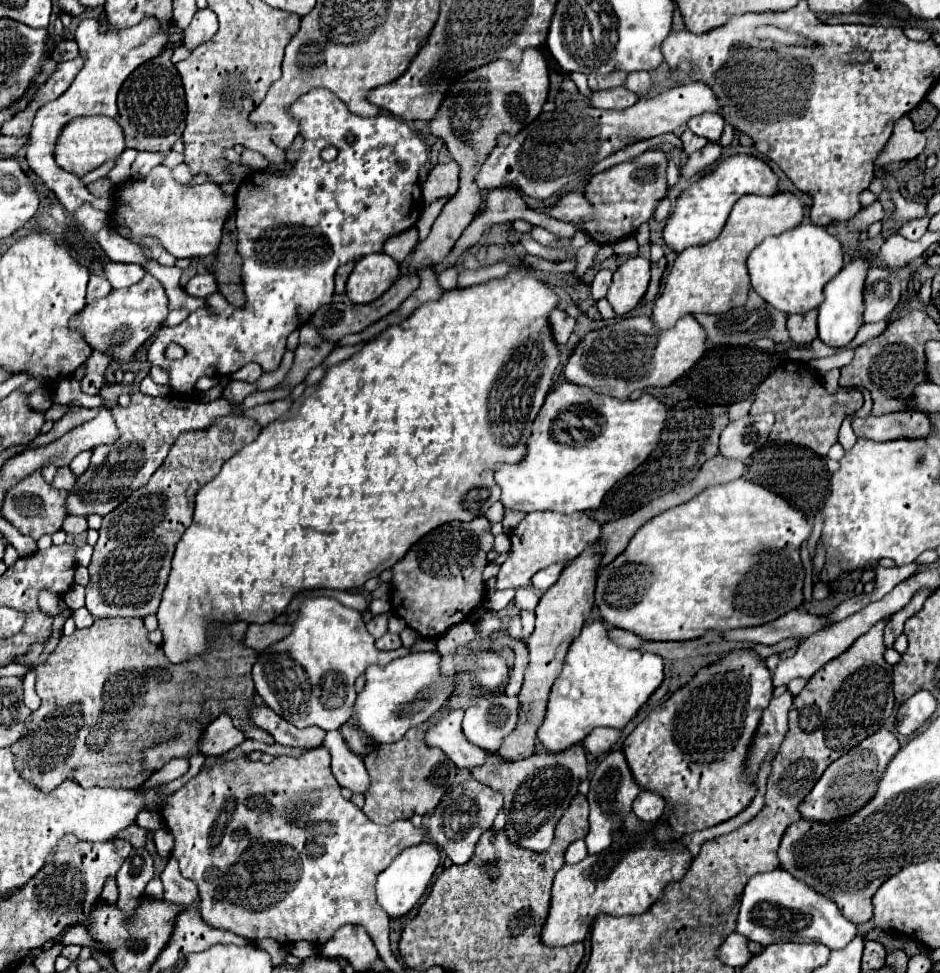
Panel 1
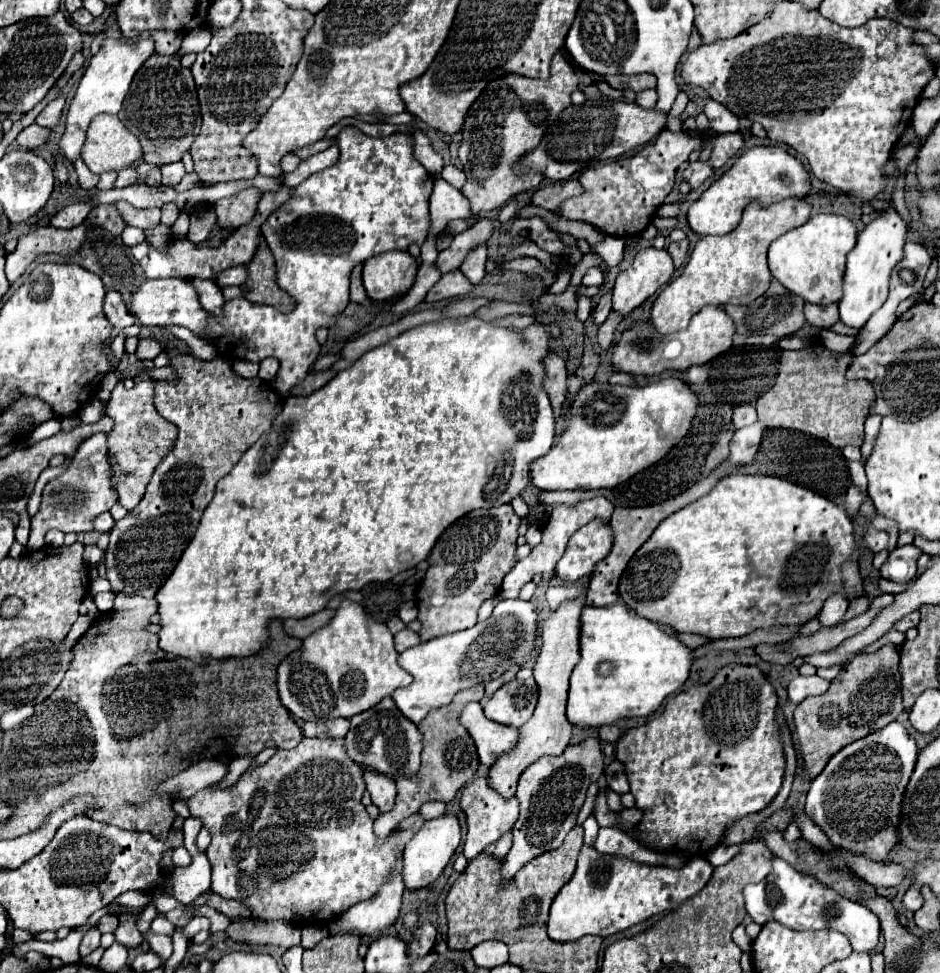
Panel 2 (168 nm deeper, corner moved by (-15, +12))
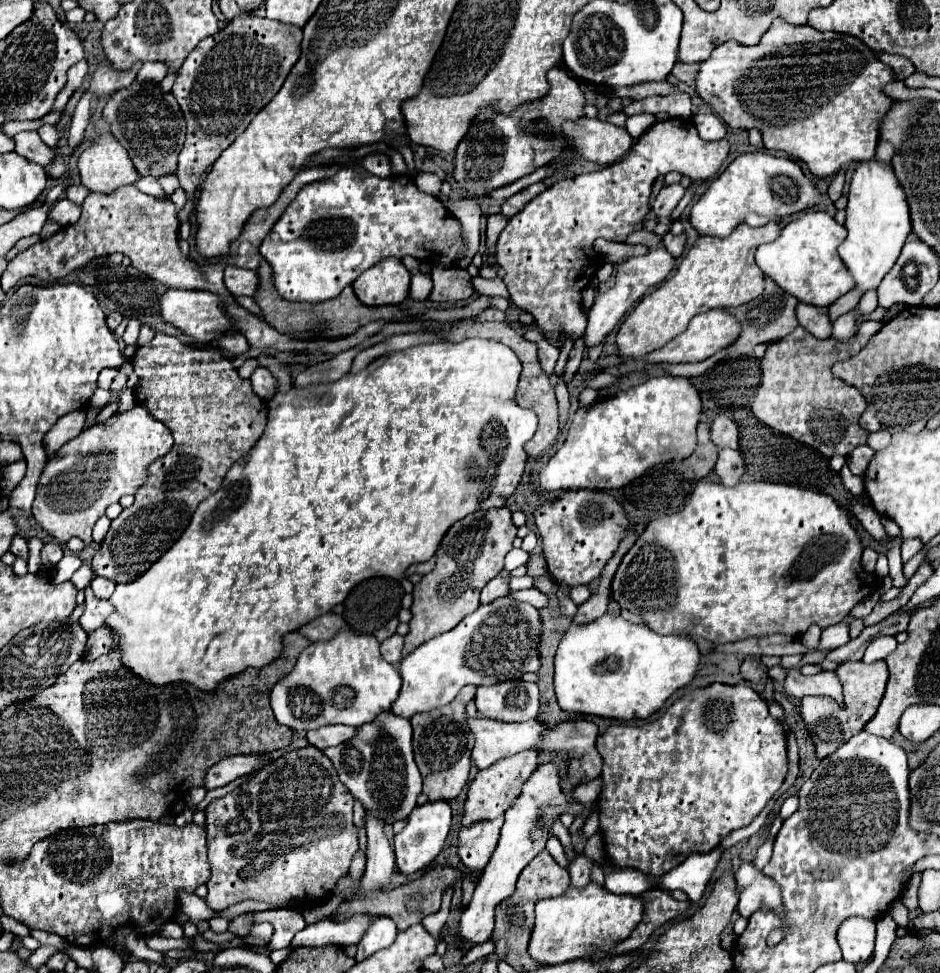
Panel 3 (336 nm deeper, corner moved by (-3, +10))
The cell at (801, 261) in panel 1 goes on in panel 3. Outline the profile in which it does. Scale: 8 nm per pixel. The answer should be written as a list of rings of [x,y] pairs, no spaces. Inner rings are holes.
[[[807,212],[789,222],[777,240],[757,248],[755,260],[765,276],[775,280],[785,292],[813,306],[831,306],[837,298],[855,288],[855,280],[837,254],[839,244],[847,238],[845,226],[837,224],[827,212]]]

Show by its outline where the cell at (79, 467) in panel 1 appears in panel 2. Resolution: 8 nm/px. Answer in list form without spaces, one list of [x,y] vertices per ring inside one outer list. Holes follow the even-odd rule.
[[[95,434],[95,436],[87,438],[81,444],[81,448],[75,452],[73,462],[67,468],[67,472],[45,484],[41,508],[31,518],[31,536],[27,542],[27,550],[35,552],[41,546],[45,546],[45,534],[51,528],[57,528],[61,532],[93,530],[91,520],[97,514],[107,512],[117,502],[117,494],[111,488],[113,484],[111,484],[109,476],[111,476],[111,470],[107,464],[107,440],[105,440],[105,434]]]

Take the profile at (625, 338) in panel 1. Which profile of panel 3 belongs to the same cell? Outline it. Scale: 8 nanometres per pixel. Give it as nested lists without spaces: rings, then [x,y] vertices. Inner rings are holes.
[[[709,310],[705,314],[697,314],[695,318],[691,318],[691,322],[689,322],[689,326],[687,326],[687,330],[683,334],[673,338],[663,348],[651,352],[647,358],[653,360],[653,362],[669,362],[669,364],[701,362],[701,360],[711,358],[719,350],[731,346],[739,338],[739,332],[741,332],[739,320],[735,320],[735,316],[731,316],[727,310]]]

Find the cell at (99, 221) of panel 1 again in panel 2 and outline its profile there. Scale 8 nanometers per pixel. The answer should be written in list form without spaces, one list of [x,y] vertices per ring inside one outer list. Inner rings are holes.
[[[127,226],[124,229],[121,238],[127,247],[135,246],[135,244],[140,244],[146,239],[142,229],[132,226]]]

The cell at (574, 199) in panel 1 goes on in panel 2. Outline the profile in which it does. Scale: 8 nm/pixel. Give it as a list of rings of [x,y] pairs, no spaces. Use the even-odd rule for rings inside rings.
[[[565,180],[565,182],[547,184],[547,186],[539,188],[533,194],[531,204],[545,208],[545,210],[557,210],[563,200],[573,198],[573,196],[581,196],[581,194],[583,194],[583,186],[577,180]]]

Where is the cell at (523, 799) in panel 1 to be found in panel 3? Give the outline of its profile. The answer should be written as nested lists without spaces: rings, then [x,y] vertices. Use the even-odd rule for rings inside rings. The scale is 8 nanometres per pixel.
[[[557,758],[551,762],[541,764],[533,776],[525,782],[519,798],[515,804],[505,812],[505,824],[501,830],[501,838],[497,844],[495,854],[491,856],[491,862],[479,876],[479,882],[475,886],[471,904],[463,910],[461,914],[461,924],[459,924],[459,936],[463,938],[463,952],[469,952],[473,946],[483,944],[491,940],[493,928],[495,928],[495,906],[501,900],[507,900],[515,892],[517,876],[521,874],[523,866],[531,862],[547,844],[547,840],[553,836],[553,822],[569,810],[569,802],[565,794],[561,792],[559,786],[559,776],[557,770],[565,766],[565,760]]]

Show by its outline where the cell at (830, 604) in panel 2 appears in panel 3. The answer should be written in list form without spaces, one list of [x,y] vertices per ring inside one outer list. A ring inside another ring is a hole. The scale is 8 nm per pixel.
[[[816,624],[810,626],[809,630],[801,636],[801,642],[808,648],[815,648],[821,637],[822,629]]]

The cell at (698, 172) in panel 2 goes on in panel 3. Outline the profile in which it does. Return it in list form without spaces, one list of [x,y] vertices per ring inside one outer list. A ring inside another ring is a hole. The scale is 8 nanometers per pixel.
[[[671,184],[671,186],[665,186],[659,196],[655,198],[651,210],[655,212],[657,216],[657,224],[653,228],[655,234],[667,234],[669,232],[669,226],[671,226],[671,212],[673,208],[679,204],[679,200],[683,198],[683,192],[685,188],[681,184]]]

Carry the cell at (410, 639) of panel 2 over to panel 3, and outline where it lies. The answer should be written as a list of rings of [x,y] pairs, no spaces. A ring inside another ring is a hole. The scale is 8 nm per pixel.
[[[393,634],[385,642],[381,642],[381,656],[389,664],[399,664],[401,660],[401,650],[403,650],[403,638],[399,634]]]

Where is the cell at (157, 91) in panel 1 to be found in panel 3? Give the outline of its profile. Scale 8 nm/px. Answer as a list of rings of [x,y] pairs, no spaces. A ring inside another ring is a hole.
[[[133,82],[109,98],[103,118],[111,124],[111,134],[123,144],[141,176],[159,178],[177,172],[177,156],[185,142],[185,120],[173,94],[161,94],[157,84]]]

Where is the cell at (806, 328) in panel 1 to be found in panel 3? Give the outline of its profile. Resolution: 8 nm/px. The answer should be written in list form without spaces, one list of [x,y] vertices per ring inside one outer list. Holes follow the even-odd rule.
[[[801,302],[797,306],[797,320],[815,338],[819,338],[819,340],[831,338],[833,324],[829,320],[829,310],[827,308],[819,308],[819,306],[811,306],[811,304]]]

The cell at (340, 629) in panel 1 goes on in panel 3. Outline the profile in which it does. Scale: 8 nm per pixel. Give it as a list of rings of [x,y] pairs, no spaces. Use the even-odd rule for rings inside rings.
[[[343,630],[333,640],[313,642],[301,652],[293,672],[275,684],[271,708],[277,722],[295,732],[307,732],[327,724],[359,728],[369,720],[375,720],[379,712],[389,710],[399,688],[401,676],[395,666],[381,658],[377,638]]]

